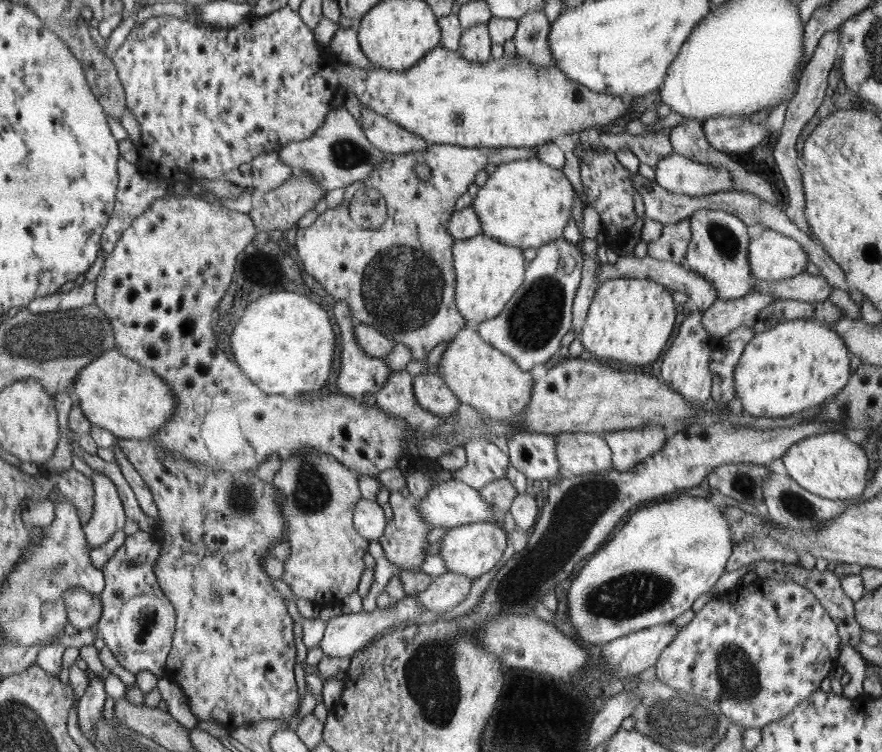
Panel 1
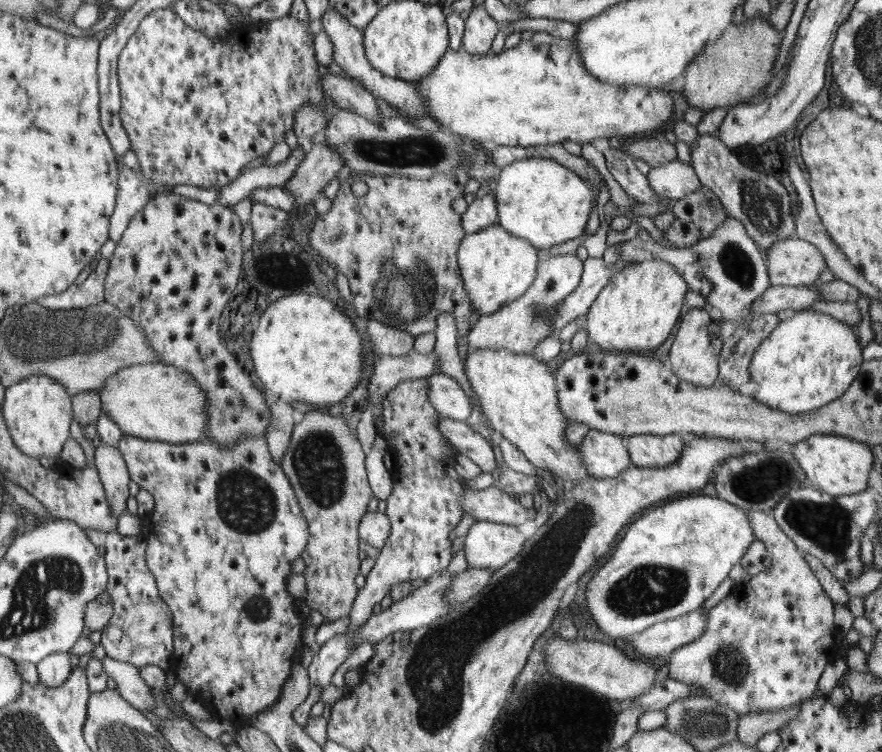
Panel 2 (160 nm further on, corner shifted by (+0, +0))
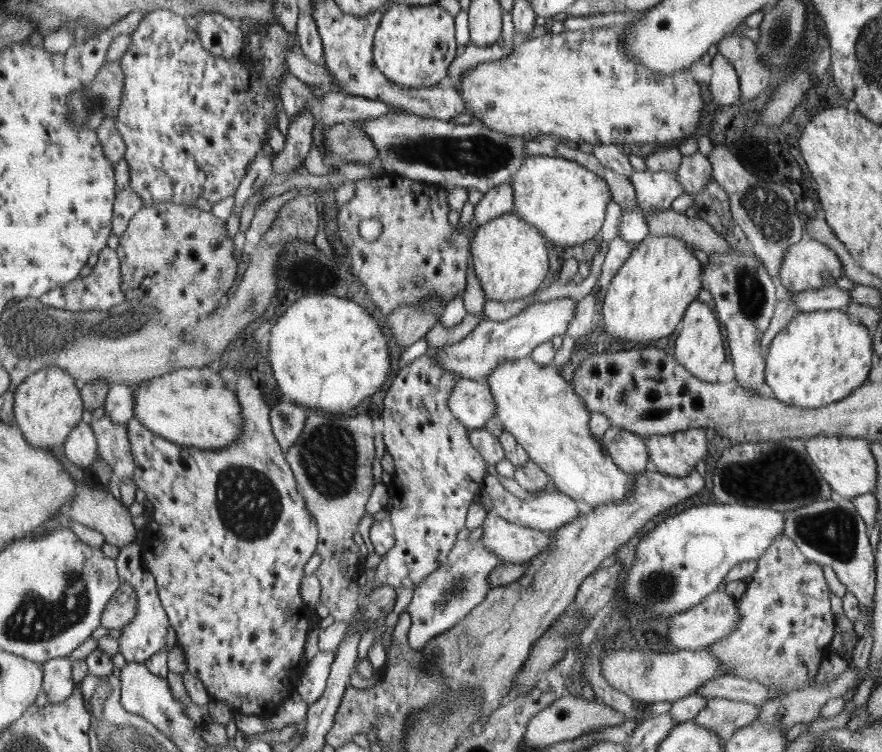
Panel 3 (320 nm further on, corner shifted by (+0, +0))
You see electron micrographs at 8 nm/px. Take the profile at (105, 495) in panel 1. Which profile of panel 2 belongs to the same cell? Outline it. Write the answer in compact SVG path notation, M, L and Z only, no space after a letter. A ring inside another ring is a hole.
M100 444L96 447L94 458L109 505L118 519L122 511L127 508L130 497L128 484L131 475L127 462L117 446L108 444Z

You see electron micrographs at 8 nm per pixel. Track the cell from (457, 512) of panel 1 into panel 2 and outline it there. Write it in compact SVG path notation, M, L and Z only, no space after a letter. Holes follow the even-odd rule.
M494 484L482 491L470 491L465 487L463 509L480 521L507 525L519 525L536 520L536 510L522 506L518 496L509 495Z

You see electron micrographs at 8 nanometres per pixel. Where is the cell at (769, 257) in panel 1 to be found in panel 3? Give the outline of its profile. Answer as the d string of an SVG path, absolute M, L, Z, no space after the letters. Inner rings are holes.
M803 237L784 253L779 270L779 284L787 292L822 289L835 286L838 279L844 276L844 272L841 258L826 243Z

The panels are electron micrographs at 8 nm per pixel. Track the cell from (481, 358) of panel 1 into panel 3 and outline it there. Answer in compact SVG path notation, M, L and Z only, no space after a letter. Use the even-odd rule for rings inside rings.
M530 355L516 360L501 362L491 372L486 382L491 386L492 396L496 403L496 418L503 422L503 432L512 434L527 450L529 458L546 472L558 491L573 498L582 513L592 512L601 504L625 500L635 486L637 474L646 470L649 454L646 438L632 432L610 427L602 438L596 438L591 432L591 411L583 398L575 393L574 386L569 384L553 364L542 366Z

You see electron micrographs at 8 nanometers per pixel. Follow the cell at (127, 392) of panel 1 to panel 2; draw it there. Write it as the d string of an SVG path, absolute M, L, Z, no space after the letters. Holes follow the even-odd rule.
M164 362L127 366L108 377L99 393L103 401L102 413L108 413L111 419L119 424L123 434L135 435L139 439L176 444L205 441L209 423L207 391L199 385L193 374L184 369L180 370Z

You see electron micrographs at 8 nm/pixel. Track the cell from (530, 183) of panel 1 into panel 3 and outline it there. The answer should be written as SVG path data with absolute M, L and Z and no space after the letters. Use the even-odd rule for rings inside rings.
M550 156L526 157L510 183L496 186L483 195L474 208L478 227L504 214L514 213L536 227L550 243L563 247L575 247L598 236L612 200L608 184L598 174L572 160Z

